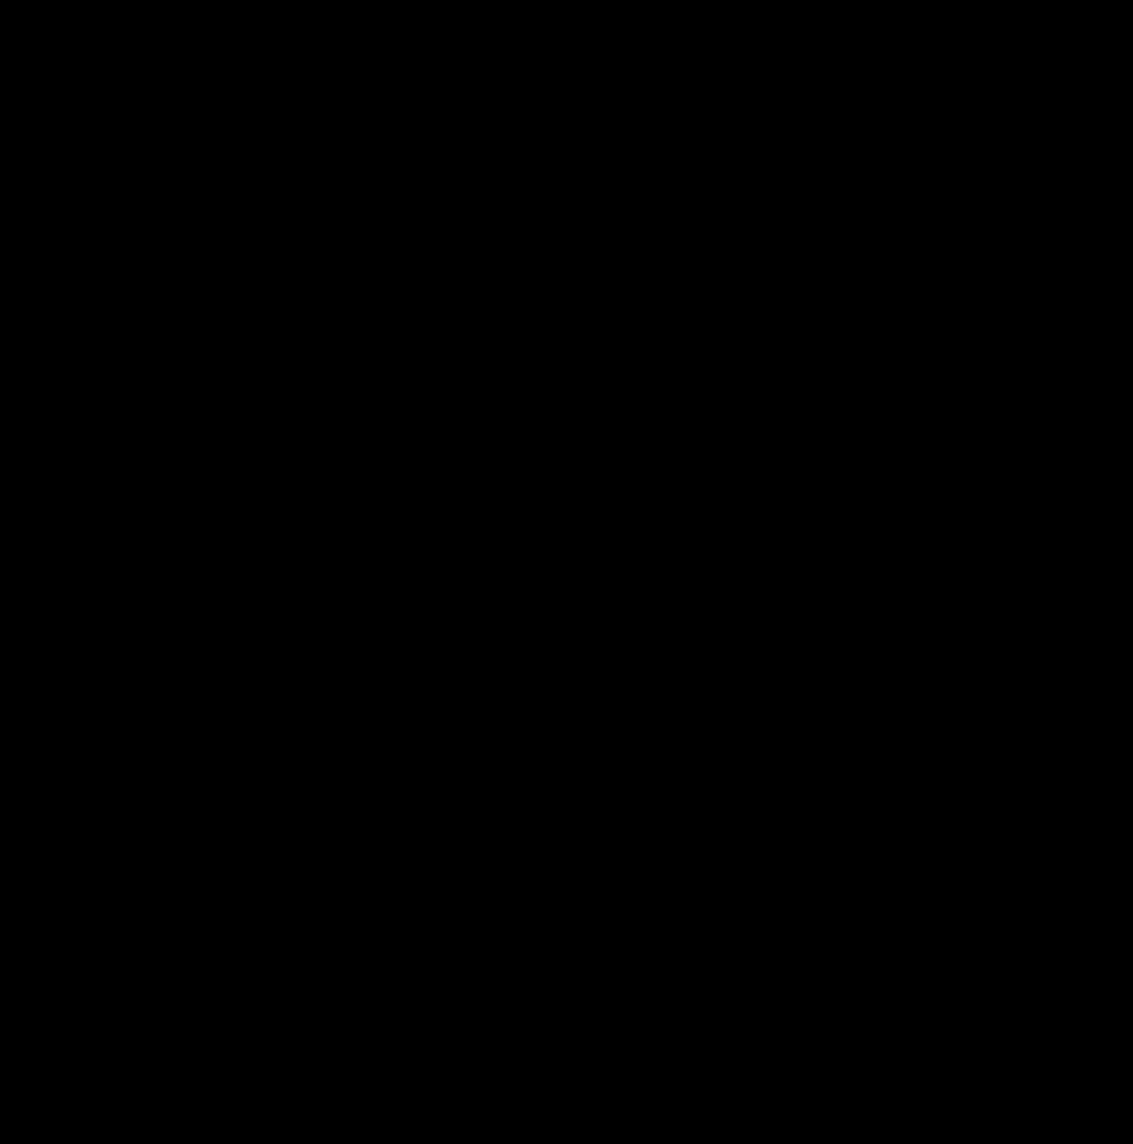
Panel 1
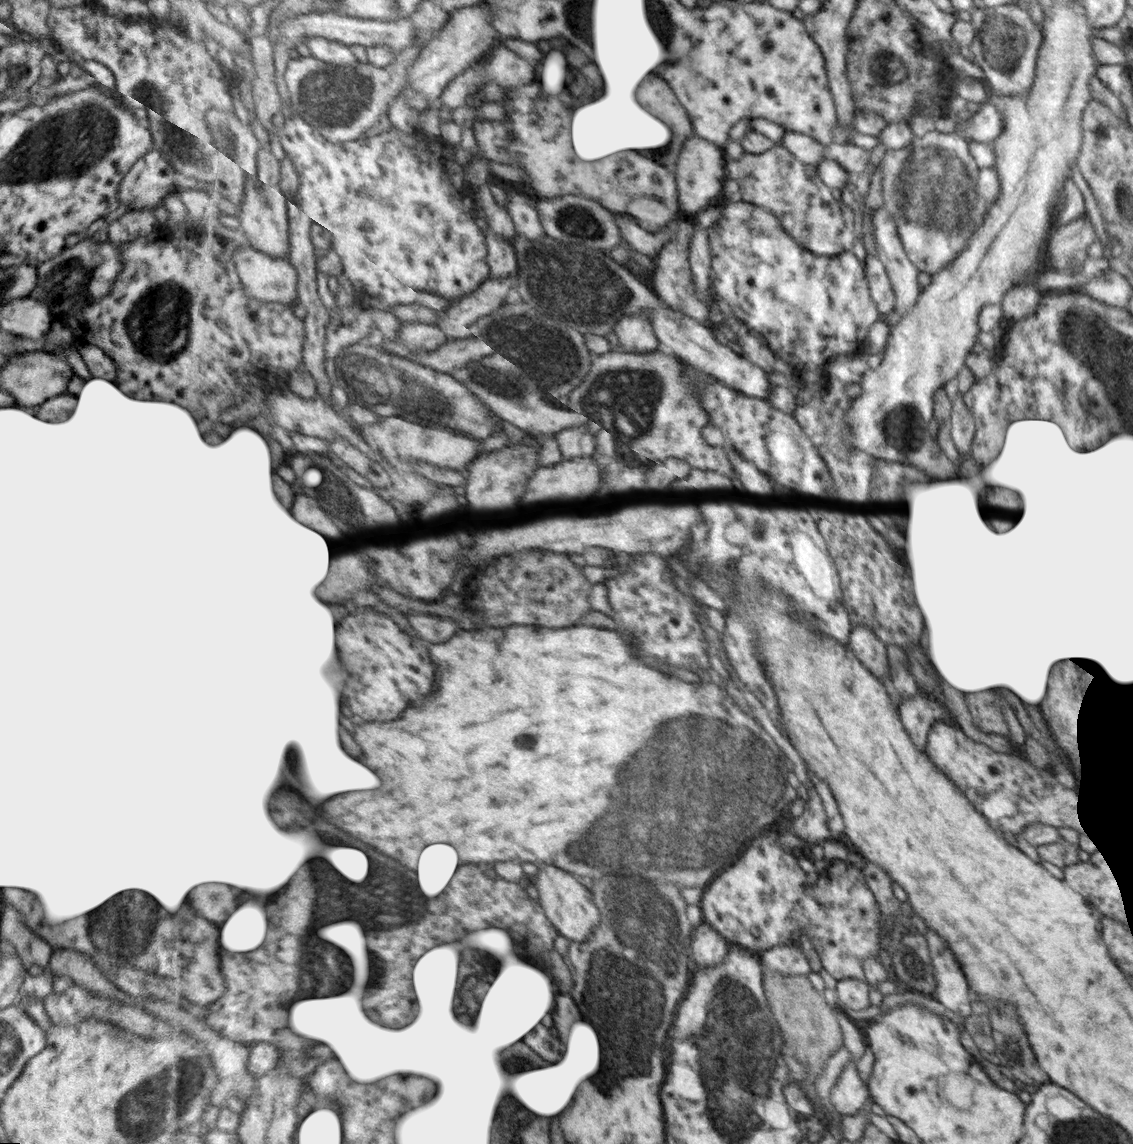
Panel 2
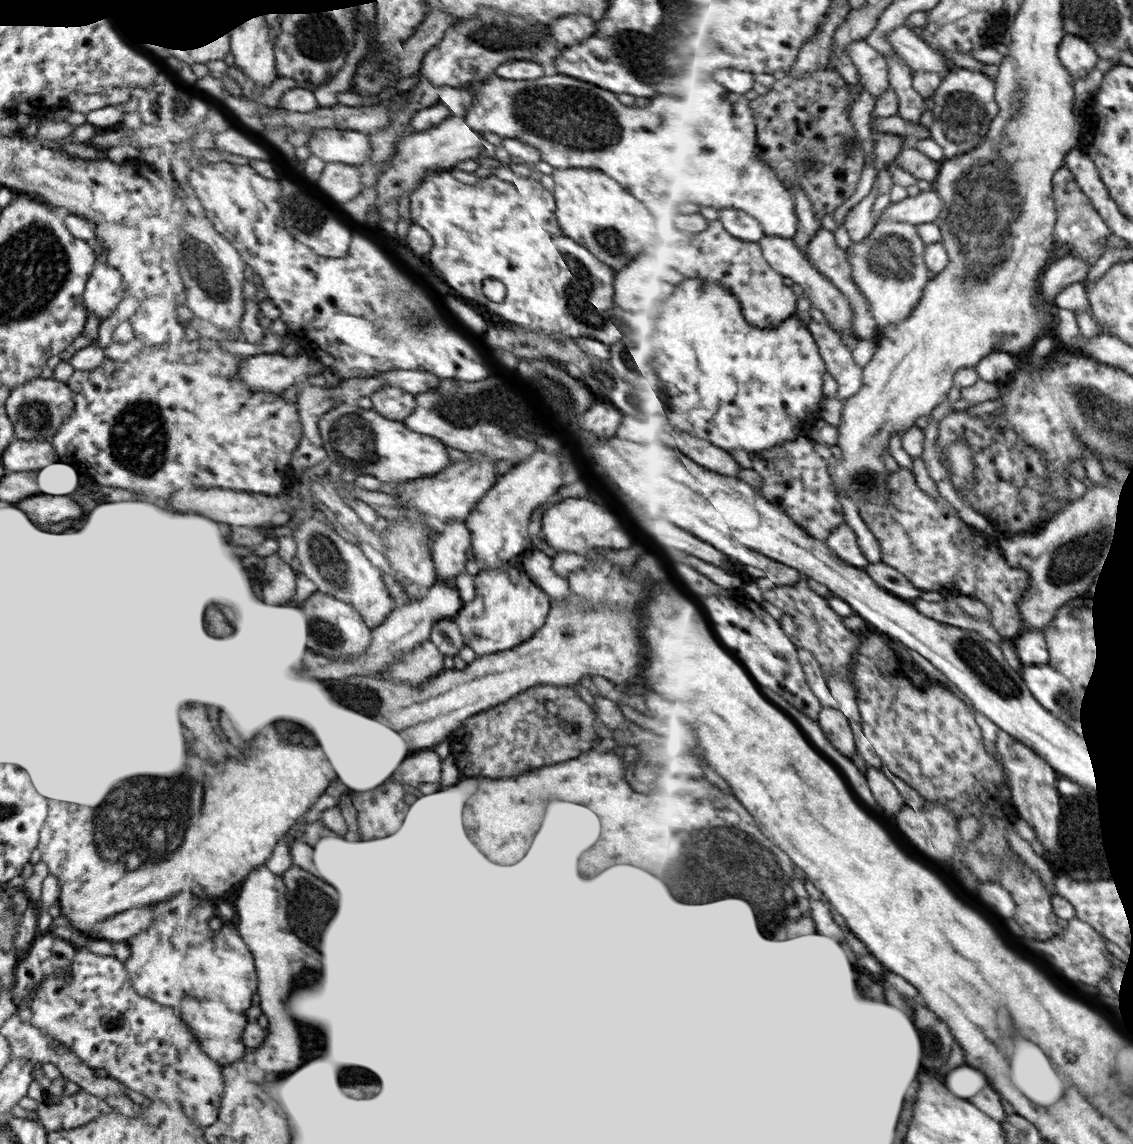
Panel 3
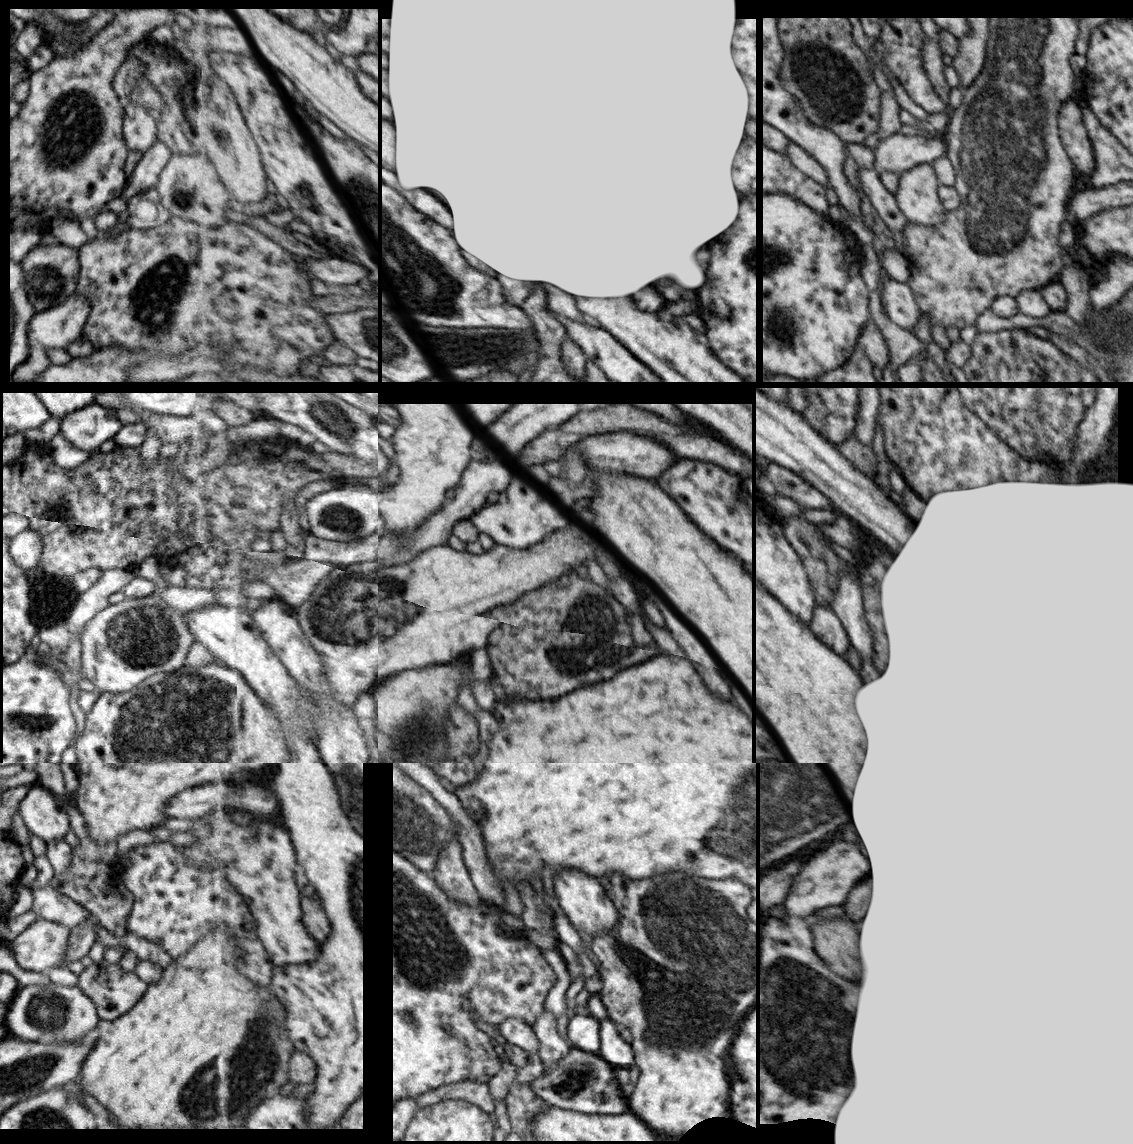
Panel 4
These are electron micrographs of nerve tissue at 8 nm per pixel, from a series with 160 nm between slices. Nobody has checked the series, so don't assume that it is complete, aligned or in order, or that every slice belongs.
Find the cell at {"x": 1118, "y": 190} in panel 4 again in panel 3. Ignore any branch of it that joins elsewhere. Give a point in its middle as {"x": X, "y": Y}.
{"x": 1064, "y": 270}

